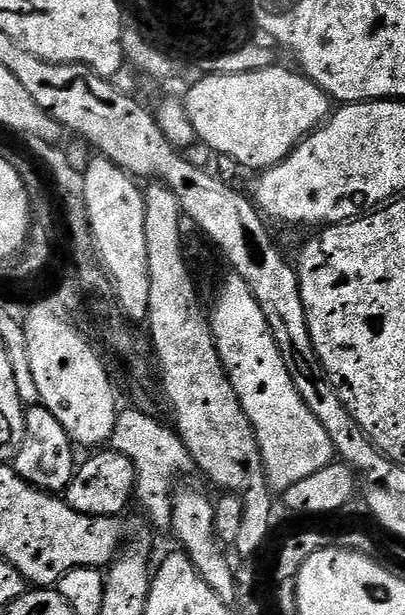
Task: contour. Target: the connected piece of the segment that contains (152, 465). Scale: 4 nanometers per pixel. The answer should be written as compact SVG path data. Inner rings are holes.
M127 406L115 418L115 429L109 441L114 451L125 454L135 467L134 499L147 511L147 516L165 534L171 532L173 510L171 498L177 487L175 476L182 472L192 471L193 461L183 439L174 427L162 424L154 415L147 415L139 408Z

